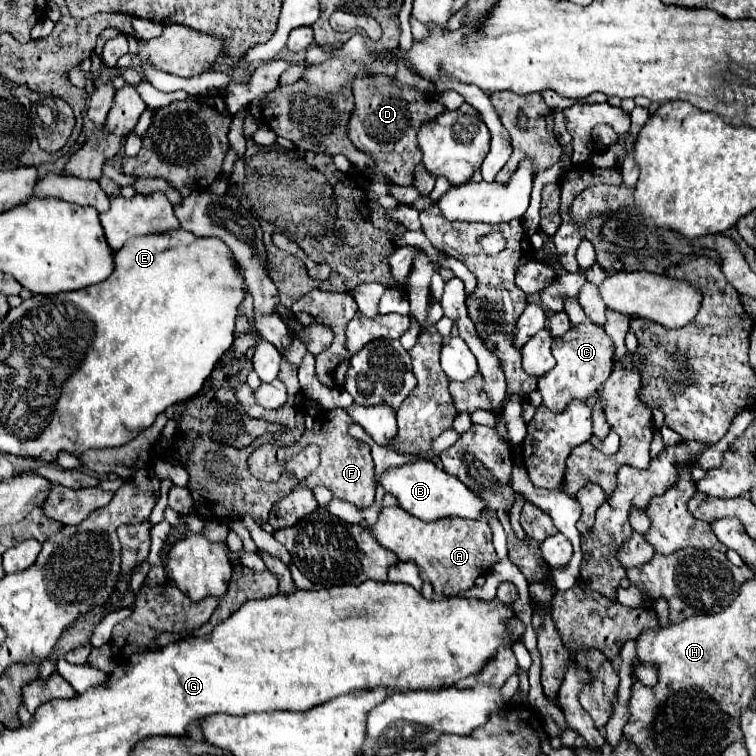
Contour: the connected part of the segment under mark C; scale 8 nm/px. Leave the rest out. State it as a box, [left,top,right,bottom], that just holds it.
[538,298,614,412]

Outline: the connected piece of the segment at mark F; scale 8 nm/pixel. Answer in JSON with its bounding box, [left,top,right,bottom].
[300,408,376,508]

